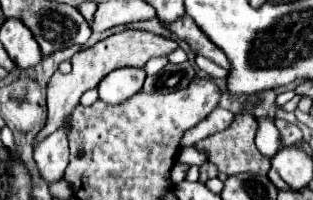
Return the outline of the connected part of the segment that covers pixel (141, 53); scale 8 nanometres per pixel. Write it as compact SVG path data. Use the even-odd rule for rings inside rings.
M126 30L114 36L108 36L106 40L94 44L92 48L84 48L80 52L76 52L72 56L72 72L70 74L60 74L56 72L50 82L48 82L48 120L46 126L40 130L40 134L36 136L36 142L42 140L46 134L52 134L54 130L58 130L58 126L62 126L66 114L70 114L76 106L80 96L90 90L96 88L98 82L112 70L122 68L122 66L138 66L142 68L150 58L158 58L158 56L166 56L170 54L174 48L178 48L178 44L170 38L164 36L156 36L150 32L138 32L138 30ZM124 62L136 62L136 64L124 64Z

